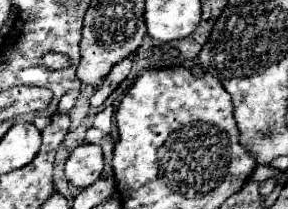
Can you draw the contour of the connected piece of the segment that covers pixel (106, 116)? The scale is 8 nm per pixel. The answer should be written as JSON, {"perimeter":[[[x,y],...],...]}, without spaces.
{"perimeter":[[[105,107],[101,113],[97,113],[93,125],[95,125],[97,129],[109,133],[109,131],[111,131],[111,117],[113,117],[113,107]]]}

